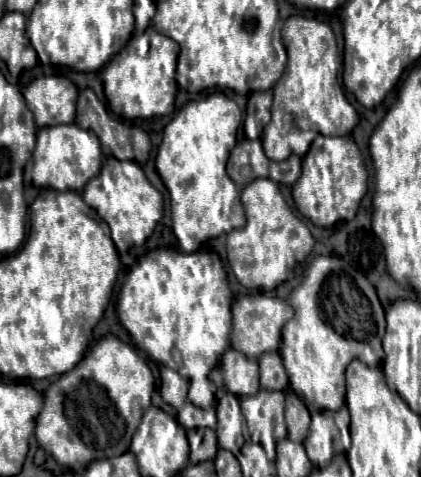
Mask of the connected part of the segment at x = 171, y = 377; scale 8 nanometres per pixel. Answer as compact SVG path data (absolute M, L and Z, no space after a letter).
M168 367L160 369L160 379L162 379L162 385L160 385L162 399L176 409L182 407L188 397L188 379L184 379L174 369L168 369Z

